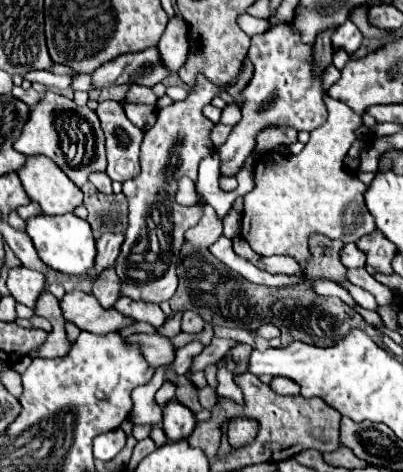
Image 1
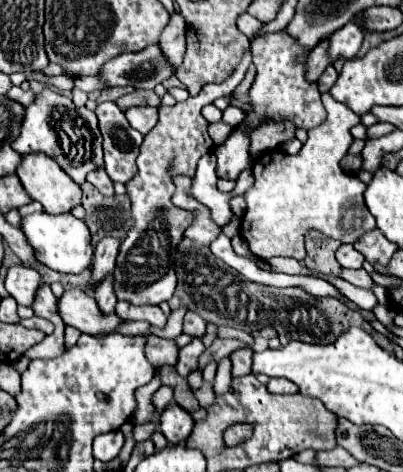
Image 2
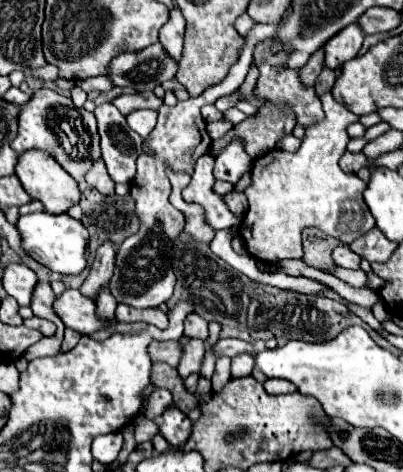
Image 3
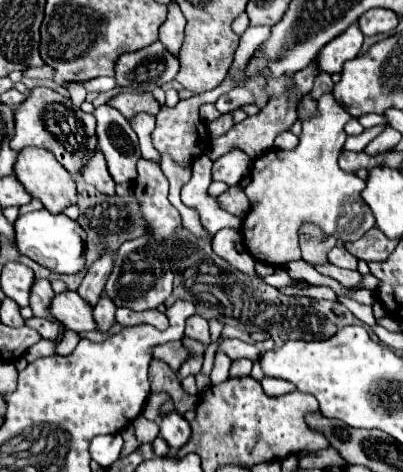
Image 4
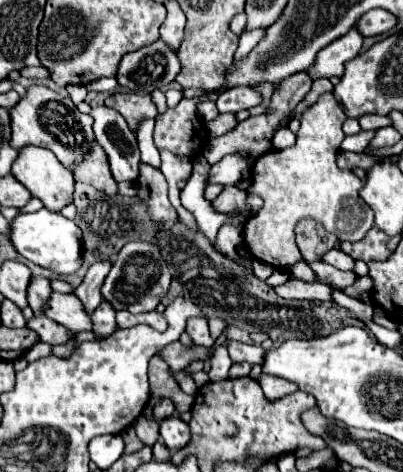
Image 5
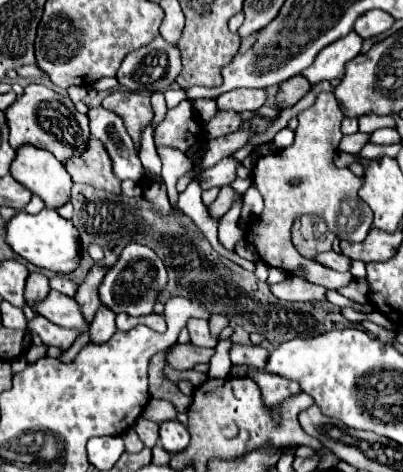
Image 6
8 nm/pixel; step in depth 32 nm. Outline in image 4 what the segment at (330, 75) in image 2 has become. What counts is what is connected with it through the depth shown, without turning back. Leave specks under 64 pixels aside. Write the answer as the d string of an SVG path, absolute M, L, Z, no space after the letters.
M320 73L314 81L314 86L310 92L310 95L315 100L318 100L320 96L325 93L332 92L334 83L332 81L332 75L328 73Z

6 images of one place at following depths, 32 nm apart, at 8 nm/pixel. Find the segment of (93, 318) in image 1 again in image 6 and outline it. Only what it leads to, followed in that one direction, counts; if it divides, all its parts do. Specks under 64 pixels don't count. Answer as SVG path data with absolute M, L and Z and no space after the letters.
M52 290L48 294L48 298L36 306L36 312L42 314L44 318L48 318L50 322L58 324L58 326L74 328L74 330L80 330L80 332L90 330L90 324L82 316L80 304L72 296L64 296L56 290Z

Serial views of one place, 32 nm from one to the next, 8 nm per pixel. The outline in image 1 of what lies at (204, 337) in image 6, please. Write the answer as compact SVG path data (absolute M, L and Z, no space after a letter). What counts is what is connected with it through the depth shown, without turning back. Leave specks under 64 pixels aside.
M186 310L182 314L182 330L184 332L200 332L204 328L204 320L200 320L200 316L196 316L196 312Z

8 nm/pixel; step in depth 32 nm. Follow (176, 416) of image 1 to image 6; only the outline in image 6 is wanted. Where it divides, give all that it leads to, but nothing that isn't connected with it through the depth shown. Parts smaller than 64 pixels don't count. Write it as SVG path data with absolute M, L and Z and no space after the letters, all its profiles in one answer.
M166 420L160 424L160 444L172 454L180 452L188 446L190 442L190 432L180 420Z

